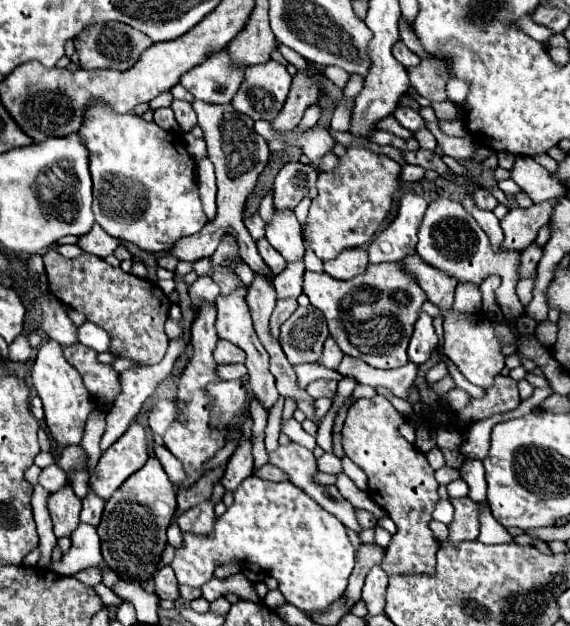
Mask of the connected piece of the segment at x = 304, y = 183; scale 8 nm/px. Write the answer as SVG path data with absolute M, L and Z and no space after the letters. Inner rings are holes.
M300 161L286 163L274 179L274 207L294 209L304 197L314 199L318 193L316 177L318 173L312 165L304 165Z

